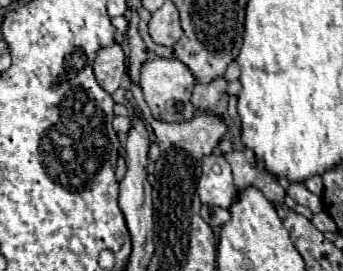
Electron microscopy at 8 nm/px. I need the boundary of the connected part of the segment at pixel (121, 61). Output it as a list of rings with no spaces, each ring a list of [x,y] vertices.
[[[114,44],[110,48],[102,48],[94,60],[94,74],[98,84],[106,90],[106,92],[114,92],[120,82],[122,76],[126,72],[126,56],[124,50],[120,48],[120,44]]]

